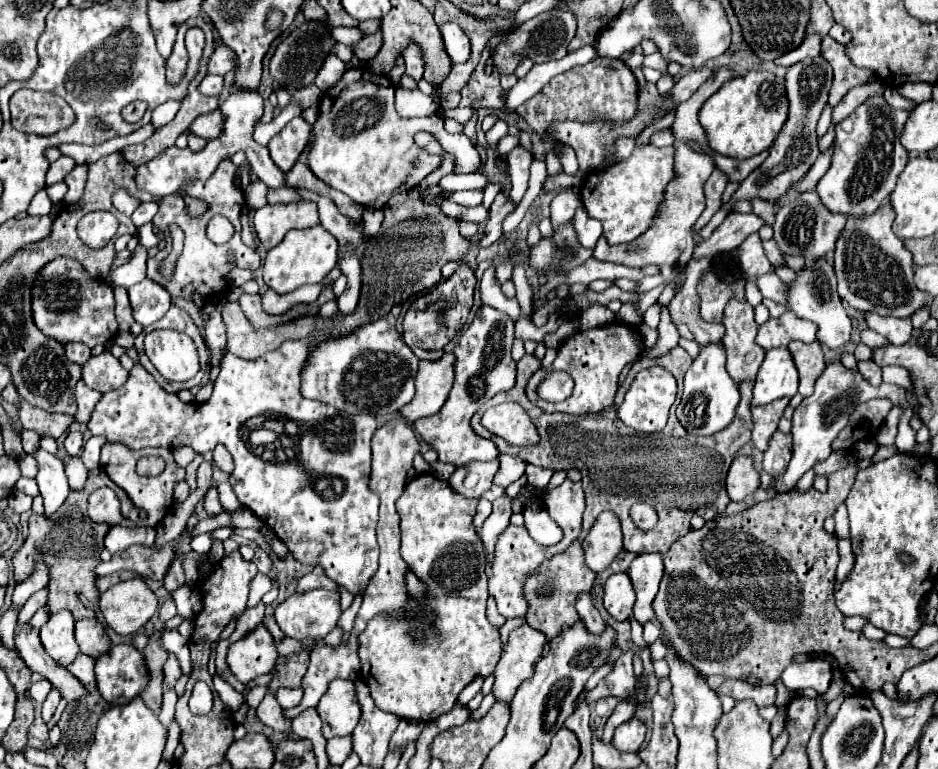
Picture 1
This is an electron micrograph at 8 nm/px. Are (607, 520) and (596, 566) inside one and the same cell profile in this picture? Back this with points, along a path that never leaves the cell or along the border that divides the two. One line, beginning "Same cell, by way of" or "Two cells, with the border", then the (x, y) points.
Same cell, by way of (598, 543)

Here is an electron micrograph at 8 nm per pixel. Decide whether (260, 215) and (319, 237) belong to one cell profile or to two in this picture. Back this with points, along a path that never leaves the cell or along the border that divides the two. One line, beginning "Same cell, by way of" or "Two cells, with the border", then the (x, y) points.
Two cells, with the border (268, 250), (274, 249), (276, 245), (279, 245), (288, 231), (310, 228), (320, 224)

